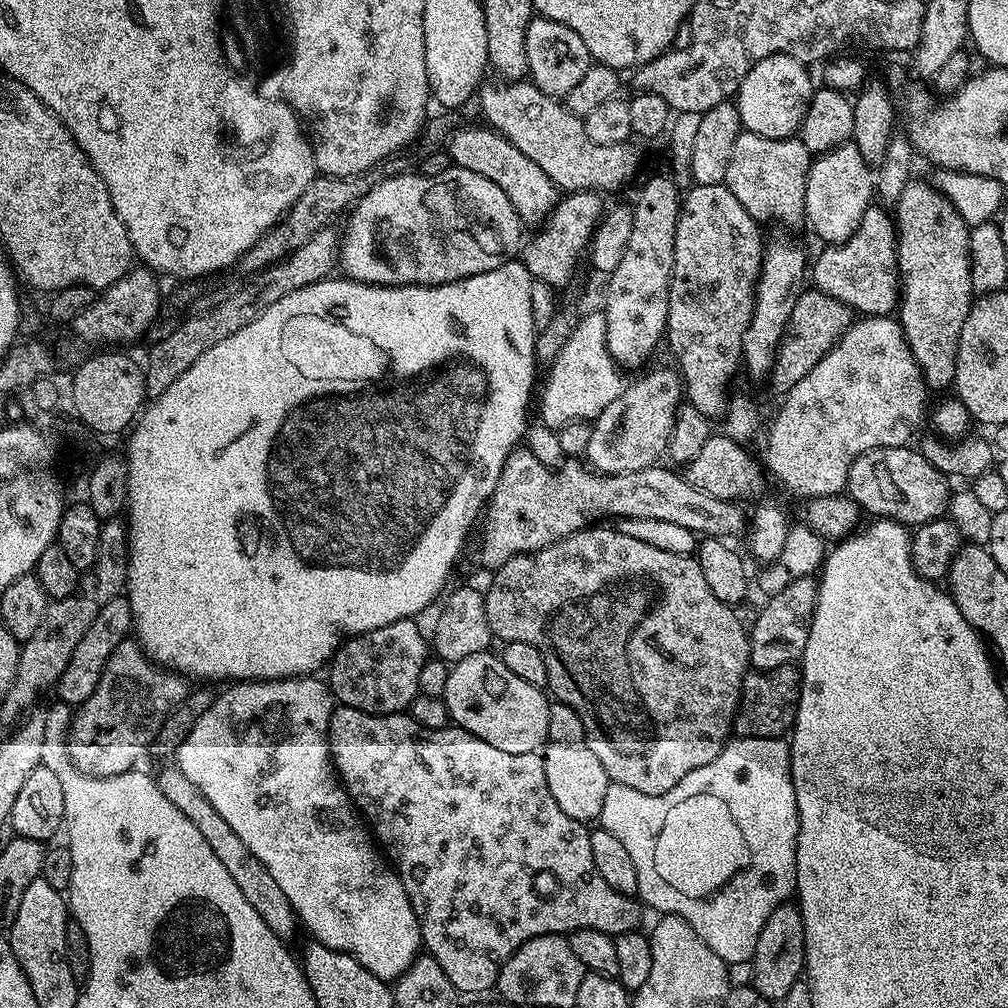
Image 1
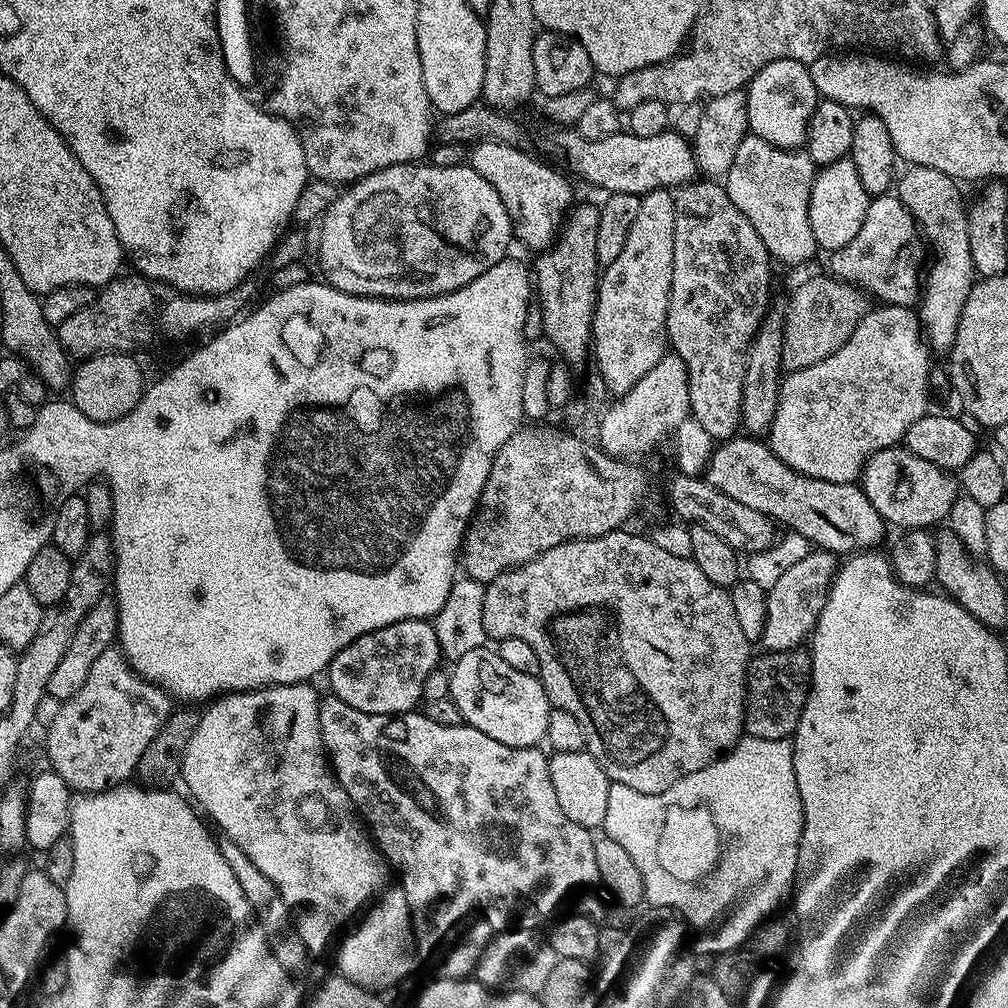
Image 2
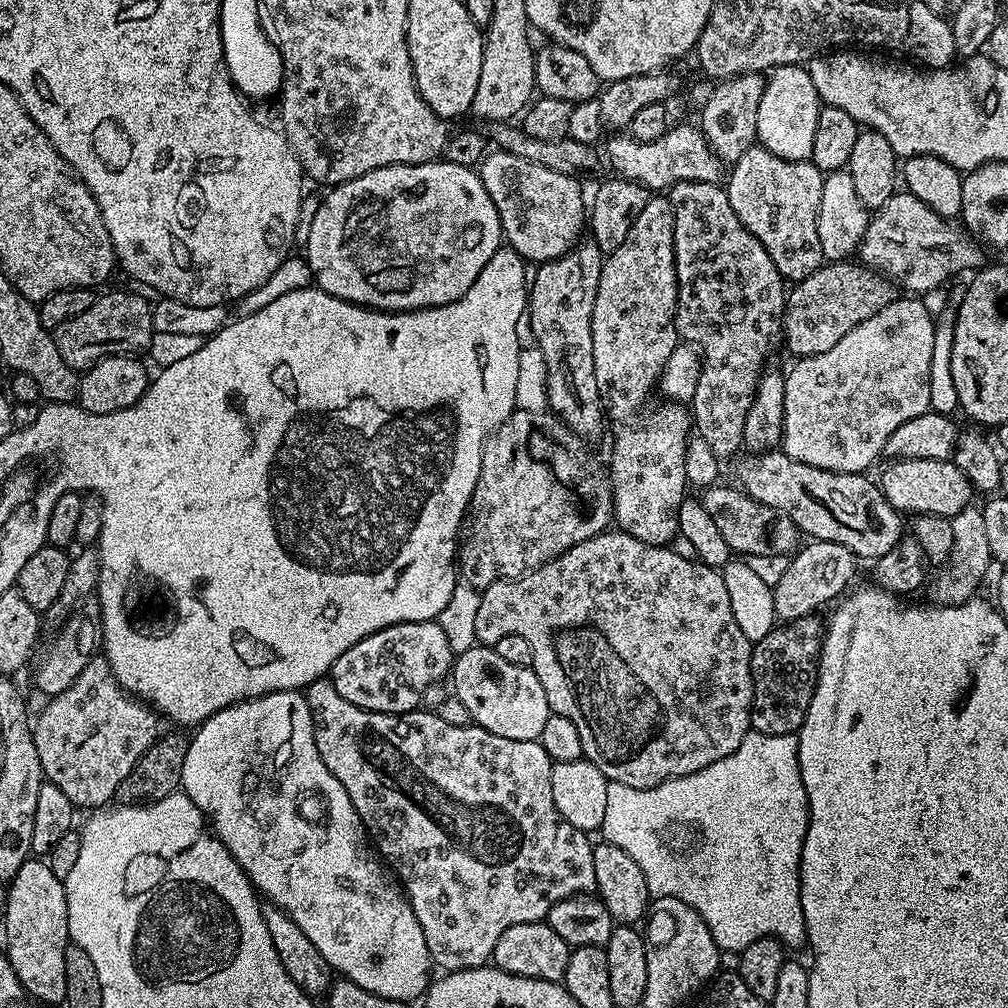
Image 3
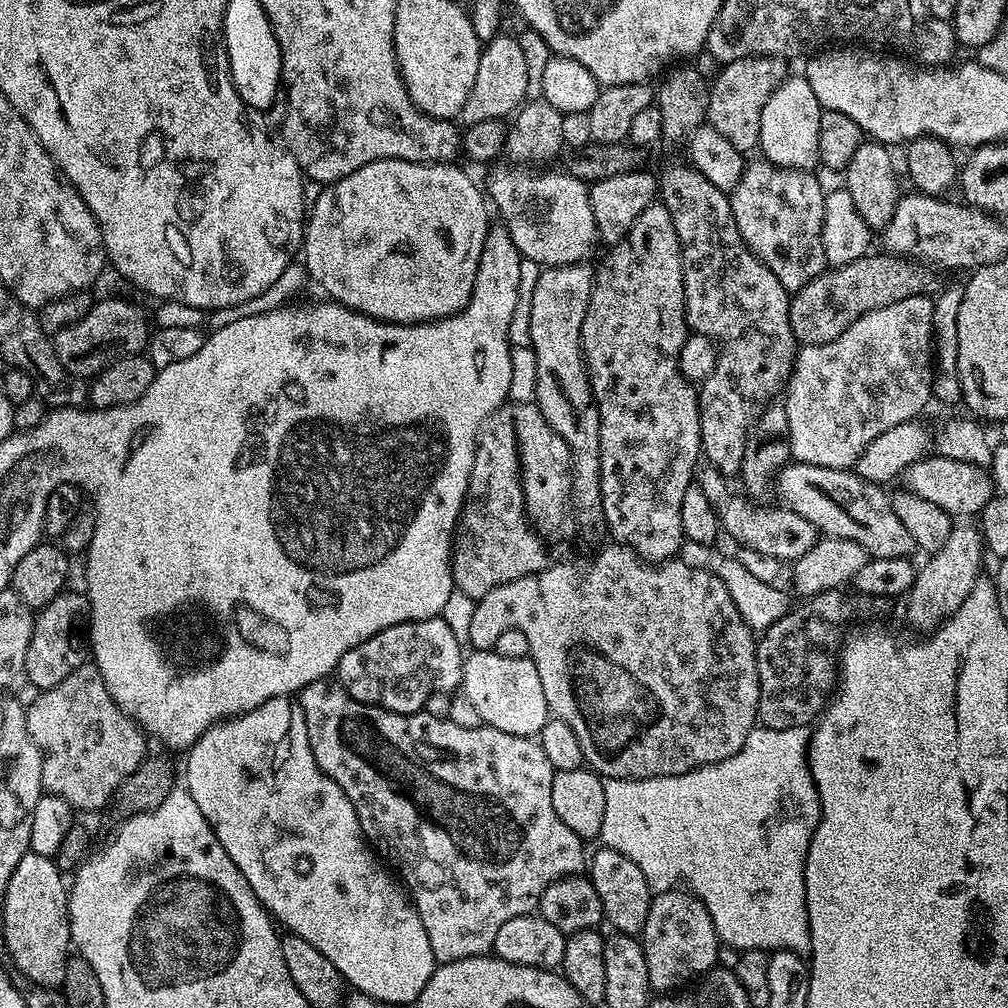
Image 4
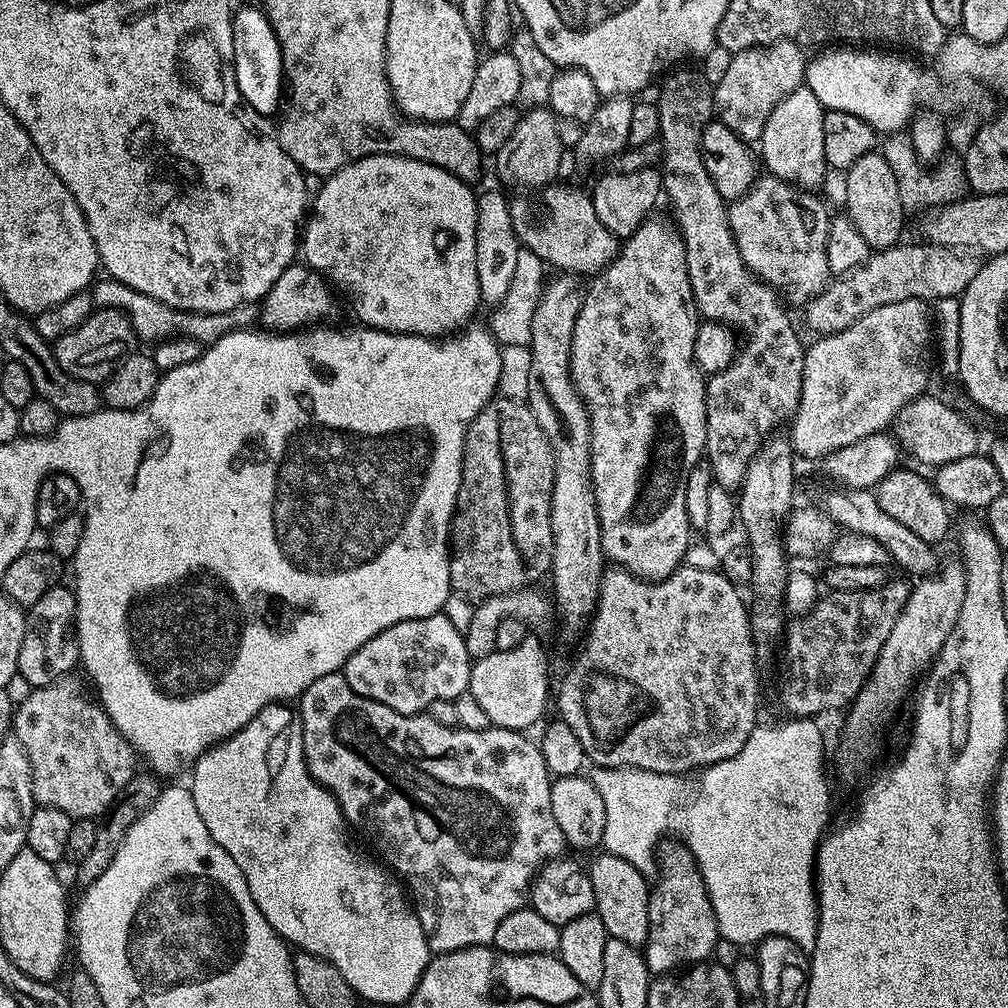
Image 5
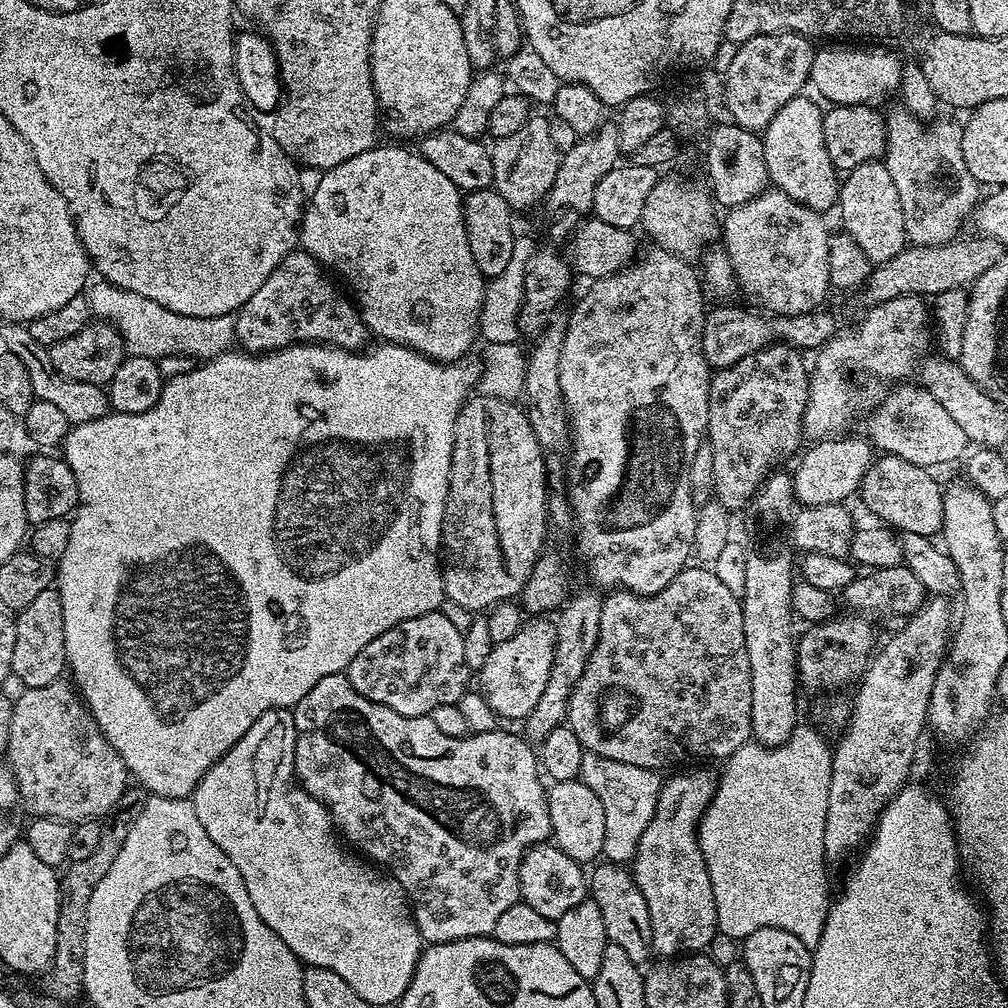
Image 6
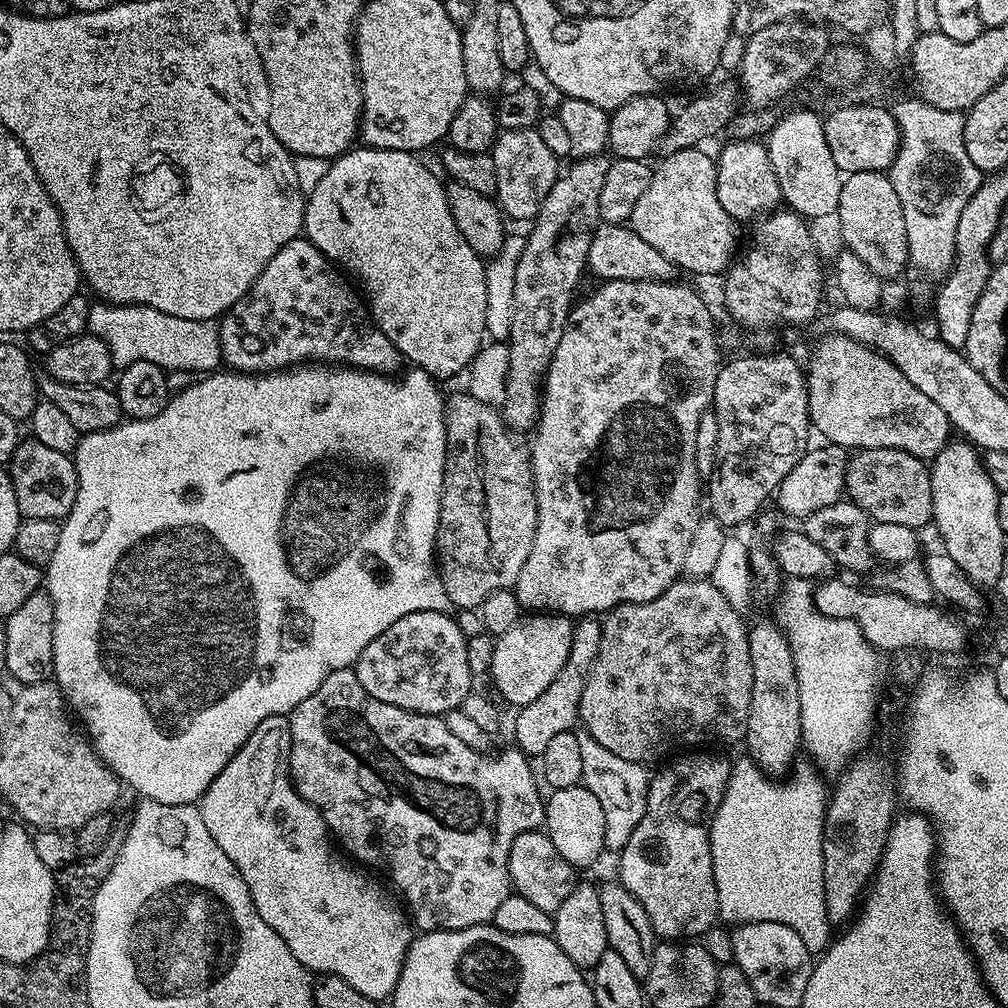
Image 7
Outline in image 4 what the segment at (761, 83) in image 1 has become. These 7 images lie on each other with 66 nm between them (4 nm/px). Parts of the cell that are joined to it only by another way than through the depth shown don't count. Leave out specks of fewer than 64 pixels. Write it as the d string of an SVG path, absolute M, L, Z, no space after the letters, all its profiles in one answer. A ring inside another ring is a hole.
M803 74L789 75L770 94L770 102L762 110L762 130L760 131L760 142L758 145L763 159L769 160L771 164L777 164L779 168L799 168L801 170L812 170L820 164L820 155L818 154L818 122L821 114L818 98L814 98L814 90L810 90L810 82Z

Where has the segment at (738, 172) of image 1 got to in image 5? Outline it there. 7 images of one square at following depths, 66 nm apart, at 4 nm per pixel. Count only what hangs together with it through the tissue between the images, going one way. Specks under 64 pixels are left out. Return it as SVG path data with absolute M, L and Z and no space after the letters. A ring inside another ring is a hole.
M771 174L757 175L756 181L748 188L748 193L744 196L739 196L738 199L731 201L731 203L728 204L728 225L734 234L734 242L738 246L738 254L742 254L742 262L756 275L757 280L763 280L764 283L770 285L770 287L783 297L789 305L791 305L790 303L797 304L797 306L807 304L808 301L814 299L830 282L830 273L827 266L827 236L829 221L830 213L828 214L827 210L824 209L823 202L816 197L816 194L798 188L795 184L787 184L785 180L780 180L777 176Z

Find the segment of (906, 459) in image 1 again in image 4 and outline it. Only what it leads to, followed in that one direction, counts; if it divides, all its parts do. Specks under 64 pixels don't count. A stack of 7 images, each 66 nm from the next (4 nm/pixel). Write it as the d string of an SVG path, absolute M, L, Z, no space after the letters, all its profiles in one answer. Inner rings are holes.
M939 454L914 461L905 469L902 481L907 491L918 494L918 498L926 498L926 502L932 502L934 506L946 510L946 514L953 518L979 517L986 502L990 502L994 494L992 478L985 467L970 462L958 462Z

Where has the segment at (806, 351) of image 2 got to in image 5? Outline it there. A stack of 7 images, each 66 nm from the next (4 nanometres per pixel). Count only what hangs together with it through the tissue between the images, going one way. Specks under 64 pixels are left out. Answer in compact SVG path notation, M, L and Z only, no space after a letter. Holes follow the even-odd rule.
M897 243L891 248L873 251L864 264L851 268L844 275L837 275L817 296L803 305L804 320L812 334L833 336L846 330L858 318L878 310L878 306L890 306L890 302L922 299L935 302L959 297L966 286L978 274L981 261L975 255L960 250L939 248L937 244Z

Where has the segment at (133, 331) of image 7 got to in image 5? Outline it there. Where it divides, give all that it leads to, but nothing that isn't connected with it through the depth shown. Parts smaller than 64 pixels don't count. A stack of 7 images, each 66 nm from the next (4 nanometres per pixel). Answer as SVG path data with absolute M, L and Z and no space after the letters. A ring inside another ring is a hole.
M100 278L91 285L90 295L93 305L101 308L120 308L132 319L132 329L137 337L144 340L168 340L171 336L189 336L200 346L207 346L226 334L237 331L242 321L236 312L183 312L166 306L130 286L111 278Z

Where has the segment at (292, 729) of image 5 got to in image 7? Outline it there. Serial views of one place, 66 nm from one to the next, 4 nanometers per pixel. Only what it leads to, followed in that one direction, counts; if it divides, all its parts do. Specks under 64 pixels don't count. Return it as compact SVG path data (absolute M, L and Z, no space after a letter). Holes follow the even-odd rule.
M271 716L266 718L266 722L258 725L254 734L250 734L248 741L237 750L232 761L222 769L218 778L214 778L214 782L210 782L210 786L200 797L198 807L202 814L202 822L206 822L206 830L210 830L210 834L214 834L214 842L218 842L218 846L222 846L226 858L230 858L230 862L234 862L238 874L242 874L242 878L246 882L246 890L250 890L250 898L254 902L258 914L262 914L262 922L266 922L266 926L270 926L270 930L274 930L280 935L282 942L286 942L286 946L290 946L290 954L294 954L294 958L298 958L298 962L302 962L302 966L308 969L309 973L337 976L342 978L342 982L350 982L350 986L354 986L354 990L358 990L358 994L366 994L366 998L377 1002L387 1001L398 986L398 978L402 974L402 966L408 953L408 947L412 945L414 939L414 928L410 923L409 913L405 911L401 901L387 887L384 889L375 880L375 878L377 879L375 875L369 874L363 867L349 862L341 855L328 831L326 822L320 817L319 810L307 804L296 793L296 789L292 787L291 783L280 784L280 779L283 776L285 779L288 772L288 751L292 748L288 721L288 716Z

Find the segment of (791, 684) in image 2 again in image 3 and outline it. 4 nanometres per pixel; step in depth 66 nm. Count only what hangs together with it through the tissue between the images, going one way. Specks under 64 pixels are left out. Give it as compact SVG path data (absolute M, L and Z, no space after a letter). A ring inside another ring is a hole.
M813 614L781 623L773 628L766 638L755 641L752 646L752 726L751 731L777 736L799 733L810 706L810 698L816 689L816 675L820 669L820 645L824 638L825 625L821 617Z

